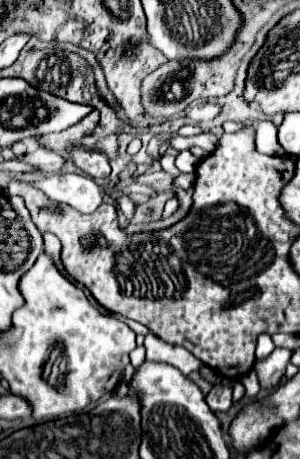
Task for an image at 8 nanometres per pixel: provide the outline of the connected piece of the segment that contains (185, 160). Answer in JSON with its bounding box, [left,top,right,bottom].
[176,151,198,173]

